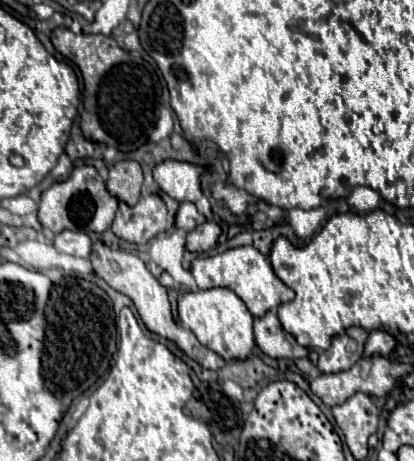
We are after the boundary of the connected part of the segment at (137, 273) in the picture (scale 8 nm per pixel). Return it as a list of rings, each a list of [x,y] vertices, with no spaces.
[[[102,241],[94,243],[94,247],[96,247],[96,251],[92,251],[92,259],[90,259],[92,267],[94,267],[94,273],[98,277],[102,277],[112,289],[116,289],[116,291],[120,291],[120,293],[124,293],[132,299],[144,327],[150,333],[156,333],[160,337],[166,337],[166,339],[174,341],[174,345],[184,355],[194,359],[204,369],[220,369],[220,367],[226,365],[226,361],[220,355],[216,355],[214,351],[210,351],[208,347],[204,347],[190,329],[182,329],[180,325],[176,325],[176,321],[170,313],[170,301],[168,301],[168,295],[166,295],[166,287],[162,287],[158,283],[158,279],[154,279],[154,275],[146,269],[144,261],[138,255],[132,255],[132,253],[126,253],[126,251],[112,251]]]

